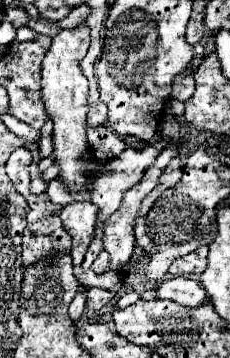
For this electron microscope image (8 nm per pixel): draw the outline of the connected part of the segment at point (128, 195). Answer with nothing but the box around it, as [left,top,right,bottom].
[102,149,172,271]

